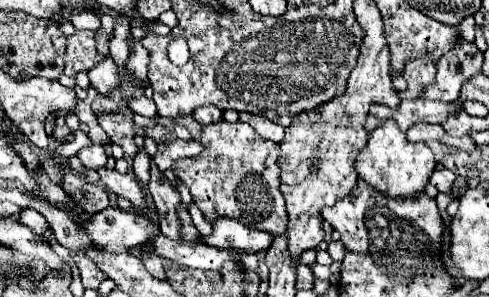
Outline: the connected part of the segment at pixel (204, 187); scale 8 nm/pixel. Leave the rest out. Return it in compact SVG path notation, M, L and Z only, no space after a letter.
M191 115L177 117L175 121L191 133L193 141L203 145L197 157L175 161L173 171L177 179L187 185L193 203L201 209L205 219L215 223L219 215L227 215L245 227L283 235L287 229L287 211L279 191L279 145L259 137L243 121L227 123L223 119L219 123L201 125Z

